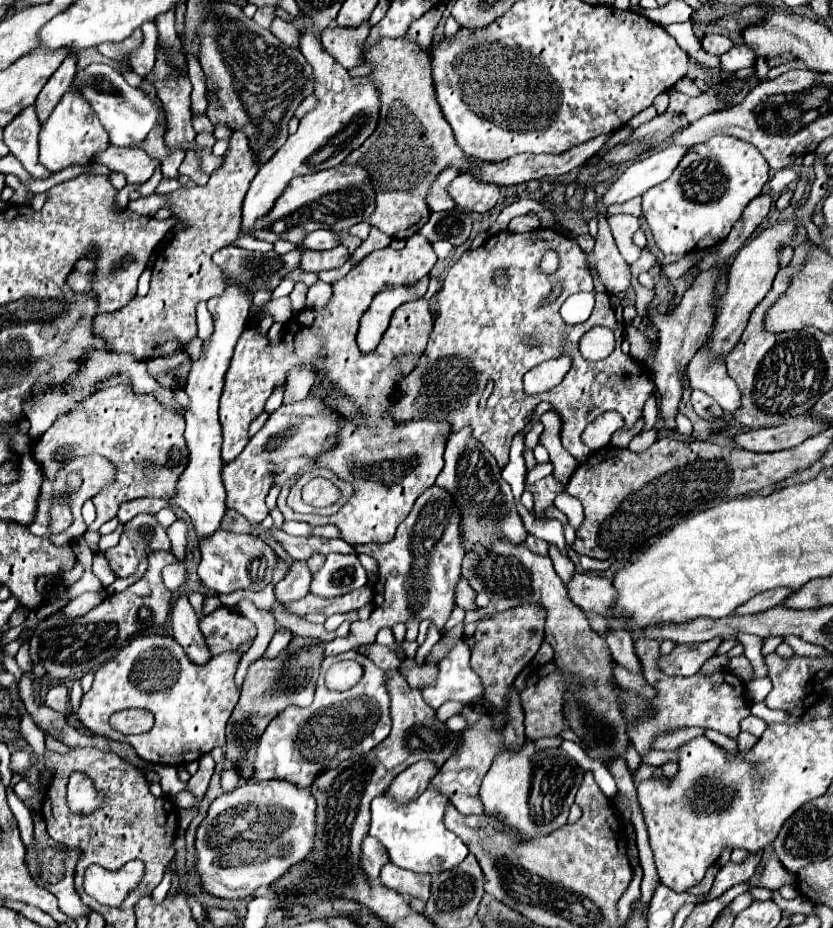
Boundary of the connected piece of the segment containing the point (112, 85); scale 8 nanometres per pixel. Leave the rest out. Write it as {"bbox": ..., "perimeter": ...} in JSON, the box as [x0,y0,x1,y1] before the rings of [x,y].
{"bbox":[72,64,166,146],"perimeter":[[[90,64],[88,68],[80,70],[72,86],[90,102],[94,114],[110,134],[110,144],[114,146],[138,146],[154,128],[156,120],[166,116],[164,110],[158,110],[140,88],[126,84],[122,74],[108,64]]]}

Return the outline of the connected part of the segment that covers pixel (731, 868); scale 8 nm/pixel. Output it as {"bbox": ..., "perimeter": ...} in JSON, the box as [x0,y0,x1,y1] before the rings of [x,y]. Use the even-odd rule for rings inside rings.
{"bbox":[710,852,762,900],"perimeter":[[[762,852],[758,854],[748,854],[748,858],[740,864],[736,862],[728,862],[724,868],[720,868],[720,872],[716,874],[716,880],[712,884],[712,890],[710,890],[710,900],[712,898],[718,898],[722,892],[726,892],[728,888],[732,888],[734,884],[740,884],[740,882],[746,882],[754,876],[756,872],[756,866],[762,858]]]}

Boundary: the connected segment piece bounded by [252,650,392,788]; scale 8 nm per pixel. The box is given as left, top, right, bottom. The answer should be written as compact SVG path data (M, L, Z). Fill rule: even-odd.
M348 650L336 656L328 656L320 668L320 680L312 706L298 708L290 706L278 714L258 742L254 780L288 780L294 786L308 788L310 782L330 766L338 766L352 756L362 756L378 746L392 728L390 717L390 697L385 687L386 675L372 660L364 657L358 650ZM340 660L354 660L364 668L364 674L356 686L338 692L328 690L324 684L326 670Z

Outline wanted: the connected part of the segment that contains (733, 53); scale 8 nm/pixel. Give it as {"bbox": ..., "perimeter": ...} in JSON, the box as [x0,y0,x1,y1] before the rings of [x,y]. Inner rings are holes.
{"bbox":[720,44,756,72],"perimeter":[[[746,44],[732,46],[730,52],[726,52],[726,54],[720,56],[720,62],[722,62],[722,68],[736,72],[736,70],[752,68],[754,62],[756,62],[756,54]]]}

